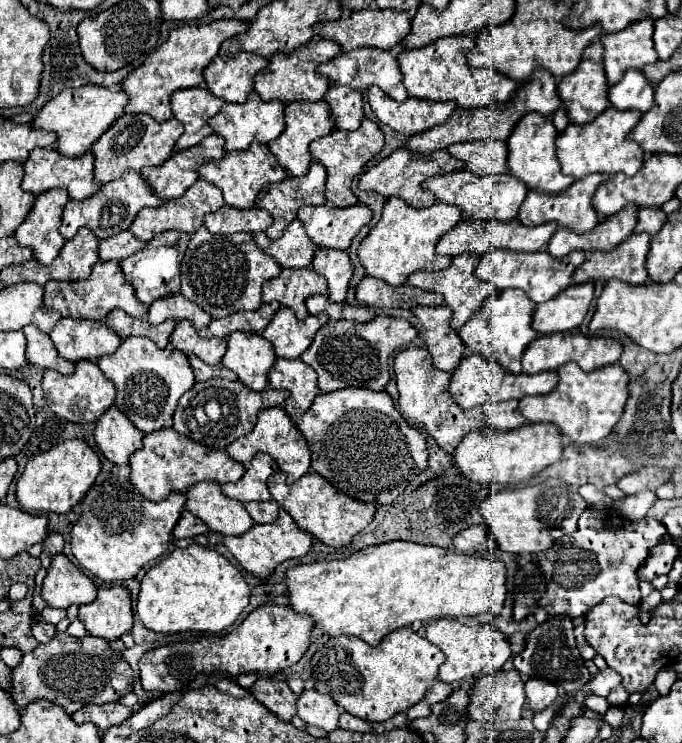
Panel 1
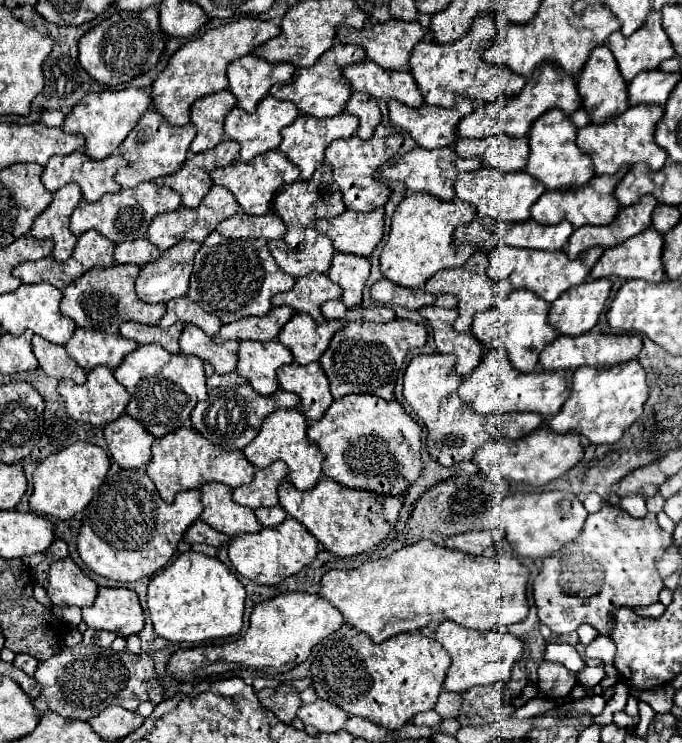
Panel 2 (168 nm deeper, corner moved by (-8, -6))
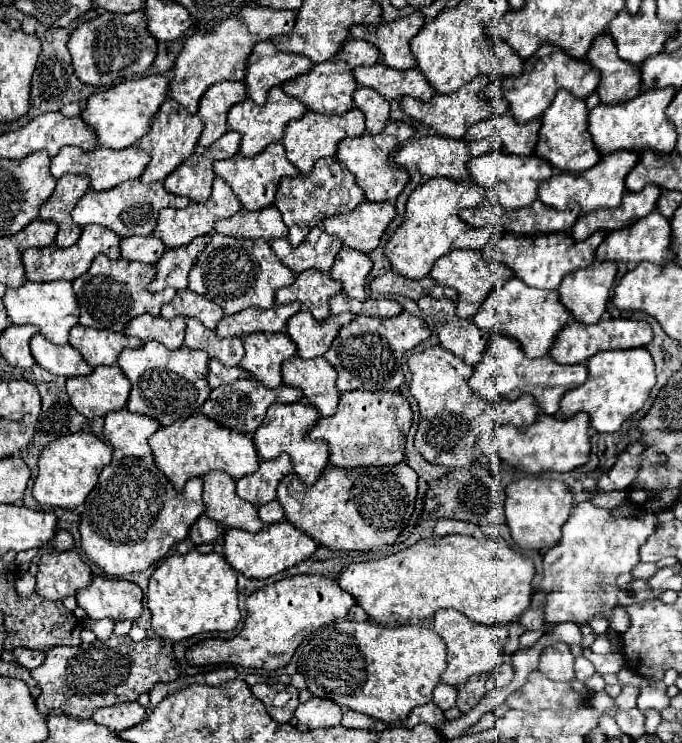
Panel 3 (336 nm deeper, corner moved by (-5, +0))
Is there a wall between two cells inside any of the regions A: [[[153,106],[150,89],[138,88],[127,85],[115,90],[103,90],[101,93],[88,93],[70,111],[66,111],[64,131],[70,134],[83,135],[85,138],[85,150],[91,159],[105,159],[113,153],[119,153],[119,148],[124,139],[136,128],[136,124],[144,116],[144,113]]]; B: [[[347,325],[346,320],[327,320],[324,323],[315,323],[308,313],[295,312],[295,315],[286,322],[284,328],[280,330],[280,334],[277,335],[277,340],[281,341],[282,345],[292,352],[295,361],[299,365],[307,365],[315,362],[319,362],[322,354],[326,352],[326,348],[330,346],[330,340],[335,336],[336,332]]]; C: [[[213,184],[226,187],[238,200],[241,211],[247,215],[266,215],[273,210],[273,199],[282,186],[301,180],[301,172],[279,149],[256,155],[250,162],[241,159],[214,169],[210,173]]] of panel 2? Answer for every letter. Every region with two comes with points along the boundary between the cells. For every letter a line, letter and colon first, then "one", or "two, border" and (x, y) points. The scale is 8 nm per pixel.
A: one
B: one
C: one

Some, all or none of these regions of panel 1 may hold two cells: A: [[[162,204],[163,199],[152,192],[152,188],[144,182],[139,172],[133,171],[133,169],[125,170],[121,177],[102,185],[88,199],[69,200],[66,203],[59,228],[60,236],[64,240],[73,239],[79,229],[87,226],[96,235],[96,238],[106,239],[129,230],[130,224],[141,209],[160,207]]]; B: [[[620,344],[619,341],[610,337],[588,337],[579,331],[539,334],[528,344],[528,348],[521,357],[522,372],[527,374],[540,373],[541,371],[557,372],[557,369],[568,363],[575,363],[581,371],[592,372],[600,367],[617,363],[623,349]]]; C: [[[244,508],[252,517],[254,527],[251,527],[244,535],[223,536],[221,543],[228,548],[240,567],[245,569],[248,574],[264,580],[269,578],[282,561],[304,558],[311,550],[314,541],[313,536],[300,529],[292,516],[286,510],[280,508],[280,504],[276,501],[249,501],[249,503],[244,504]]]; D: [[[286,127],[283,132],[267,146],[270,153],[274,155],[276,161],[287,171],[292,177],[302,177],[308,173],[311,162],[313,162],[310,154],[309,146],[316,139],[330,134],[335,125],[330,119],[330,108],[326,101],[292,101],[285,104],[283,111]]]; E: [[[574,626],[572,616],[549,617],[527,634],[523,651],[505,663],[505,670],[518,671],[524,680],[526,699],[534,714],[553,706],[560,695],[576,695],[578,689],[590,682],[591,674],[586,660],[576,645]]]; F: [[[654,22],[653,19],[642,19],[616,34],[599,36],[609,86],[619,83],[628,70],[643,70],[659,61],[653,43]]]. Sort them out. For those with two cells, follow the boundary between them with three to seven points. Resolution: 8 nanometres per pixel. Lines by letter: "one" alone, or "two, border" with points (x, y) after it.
A: one
B: one
C: two, border (281, 508), (271, 522), (254, 524)
D: one
E: two, border (524, 681), (528, 678), (542, 678), (545, 681), (551, 682), (560, 694)
F: one

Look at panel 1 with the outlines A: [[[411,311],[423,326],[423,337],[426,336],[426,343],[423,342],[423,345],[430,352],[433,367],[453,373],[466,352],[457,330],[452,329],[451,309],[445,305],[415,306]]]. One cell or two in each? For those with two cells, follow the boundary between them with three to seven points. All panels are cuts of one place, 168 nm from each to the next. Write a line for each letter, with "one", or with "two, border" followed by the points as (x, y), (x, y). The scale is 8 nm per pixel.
A: one

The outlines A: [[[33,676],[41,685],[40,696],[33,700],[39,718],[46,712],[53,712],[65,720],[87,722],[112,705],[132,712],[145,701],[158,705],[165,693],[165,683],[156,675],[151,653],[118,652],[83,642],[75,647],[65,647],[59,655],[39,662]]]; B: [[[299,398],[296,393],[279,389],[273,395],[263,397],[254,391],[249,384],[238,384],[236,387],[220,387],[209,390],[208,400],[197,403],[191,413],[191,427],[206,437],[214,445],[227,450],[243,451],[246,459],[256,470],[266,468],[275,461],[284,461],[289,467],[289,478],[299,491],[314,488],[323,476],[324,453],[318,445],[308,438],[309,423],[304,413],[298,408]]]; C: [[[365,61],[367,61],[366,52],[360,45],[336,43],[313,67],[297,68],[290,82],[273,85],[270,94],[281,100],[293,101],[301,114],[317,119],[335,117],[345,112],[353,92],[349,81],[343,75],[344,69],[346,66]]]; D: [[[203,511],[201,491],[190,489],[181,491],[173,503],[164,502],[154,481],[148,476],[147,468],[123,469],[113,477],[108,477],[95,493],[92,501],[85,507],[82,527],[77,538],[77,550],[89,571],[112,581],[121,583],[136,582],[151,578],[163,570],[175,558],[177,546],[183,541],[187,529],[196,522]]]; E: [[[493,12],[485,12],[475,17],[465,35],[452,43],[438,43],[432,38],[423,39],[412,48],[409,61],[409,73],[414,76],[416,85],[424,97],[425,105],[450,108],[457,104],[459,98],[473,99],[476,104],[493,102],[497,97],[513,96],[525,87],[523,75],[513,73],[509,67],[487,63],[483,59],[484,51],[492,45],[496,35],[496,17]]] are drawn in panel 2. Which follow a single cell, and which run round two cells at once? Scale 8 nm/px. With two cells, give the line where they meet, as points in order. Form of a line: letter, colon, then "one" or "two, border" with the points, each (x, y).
A: one
B: two, border (297, 407), (280, 407), (270, 412), (261, 421), (257, 433), (243, 450)
C: one
D: one
E: one

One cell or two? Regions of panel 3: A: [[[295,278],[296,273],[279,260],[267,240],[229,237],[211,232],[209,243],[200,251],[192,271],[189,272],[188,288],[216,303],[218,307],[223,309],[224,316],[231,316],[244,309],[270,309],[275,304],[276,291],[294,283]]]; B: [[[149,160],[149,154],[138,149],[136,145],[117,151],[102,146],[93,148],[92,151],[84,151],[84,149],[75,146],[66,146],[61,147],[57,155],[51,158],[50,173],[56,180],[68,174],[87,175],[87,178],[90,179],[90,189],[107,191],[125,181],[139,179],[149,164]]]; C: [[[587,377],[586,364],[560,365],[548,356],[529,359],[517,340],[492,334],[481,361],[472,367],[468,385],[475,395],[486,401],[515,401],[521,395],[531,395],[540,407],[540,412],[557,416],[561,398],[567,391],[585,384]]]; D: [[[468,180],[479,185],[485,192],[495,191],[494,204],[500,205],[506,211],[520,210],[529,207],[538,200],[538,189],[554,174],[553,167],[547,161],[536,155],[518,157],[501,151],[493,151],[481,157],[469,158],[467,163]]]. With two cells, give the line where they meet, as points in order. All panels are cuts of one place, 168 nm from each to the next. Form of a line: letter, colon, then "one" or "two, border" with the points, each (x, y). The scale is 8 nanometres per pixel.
A: one
B: one
C: one
D: one

